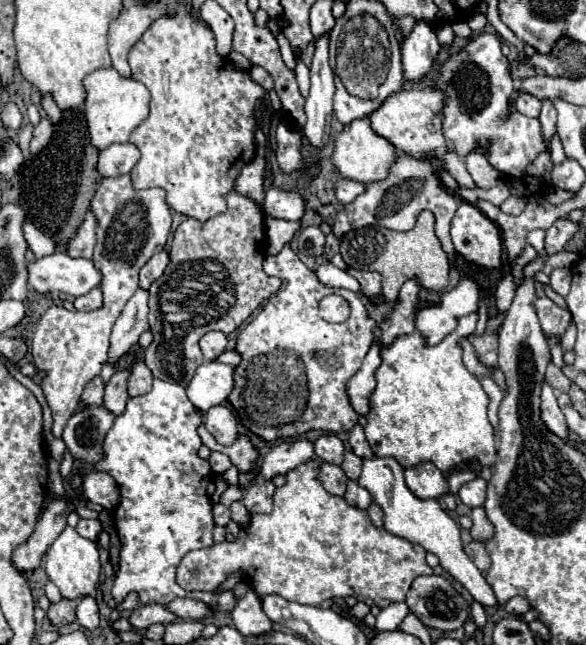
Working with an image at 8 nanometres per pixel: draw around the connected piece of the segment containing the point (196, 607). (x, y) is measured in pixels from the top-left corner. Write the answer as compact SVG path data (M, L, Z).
M173 599L171 603L165 605L165 609L181 619L205 619L211 615L209 607L195 599Z

